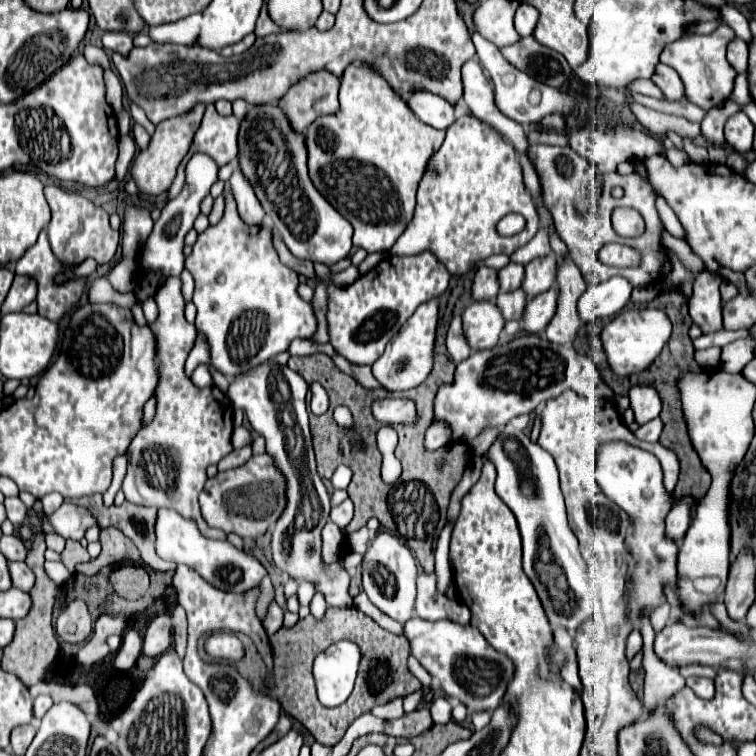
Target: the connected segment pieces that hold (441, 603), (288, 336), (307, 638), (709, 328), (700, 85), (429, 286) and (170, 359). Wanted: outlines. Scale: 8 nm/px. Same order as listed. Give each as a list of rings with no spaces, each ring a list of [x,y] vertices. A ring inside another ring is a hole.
[[[425,570],[419,572],[417,578],[417,602],[415,602],[415,614],[425,620],[441,620],[449,618],[463,626],[471,624],[471,610],[455,600],[449,600],[445,594],[437,590],[437,576],[435,572],[427,574]]]
[[[229,182],[225,184],[225,216],[219,224],[209,226],[203,234],[199,234],[191,256],[185,260],[185,268],[195,278],[195,294],[193,304],[197,306],[195,326],[201,330],[211,344],[211,362],[223,372],[229,380],[239,372],[247,372],[269,358],[285,352],[295,338],[311,338],[317,332],[317,318],[309,302],[305,302],[299,292],[299,274],[285,266],[279,260],[279,254],[273,246],[273,228],[265,224],[247,226],[235,204],[233,190]]]
[[[327,608],[321,620],[315,620],[311,614],[299,620],[293,628],[281,628],[271,636],[275,668],[273,668],[273,688],[271,694],[279,698],[283,710],[295,716],[323,746],[335,746],[349,724],[359,716],[371,712],[377,704],[387,704],[395,698],[403,698],[421,688],[421,682],[407,668],[407,658],[411,654],[409,642],[405,636],[391,634],[377,626],[369,616],[355,608]],[[339,640],[351,640],[361,648],[361,658],[369,664],[365,682],[357,682],[353,694],[337,708],[325,708],[317,700],[315,678],[313,678],[313,660],[317,652],[323,652]]]
[[[705,270],[701,278],[693,284],[693,294],[689,298],[689,314],[705,334],[717,332],[723,326],[719,284],[719,274],[711,274]]]
[[[721,24],[713,34],[683,36],[663,48],[661,62],[677,70],[677,74],[681,76],[683,86],[685,86],[685,98],[691,104],[695,104],[703,110],[709,110],[711,106],[715,106],[731,96],[737,72],[727,62],[725,48],[727,48],[729,40],[733,40],[733,38],[735,38],[735,32],[727,24]]]
[[[421,252],[415,256],[389,256],[351,286],[329,286],[327,320],[331,326],[331,344],[353,364],[373,364],[411,314],[423,302],[447,290],[449,278],[451,274],[433,252]]]
[[[167,278],[155,292],[155,302],[159,306],[159,318],[149,326],[155,336],[159,366],[159,382],[155,388],[157,410],[155,418],[137,432],[127,450],[129,464],[123,492],[129,502],[139,506],[173,508],[183,518],[191,518],[205,538],[224,540],[225,532],[209,528],[201,518],[198,498],[205,486],[205,468],[233,452],[233,406],[217,386],[197,388],[185,374],[185,360],[193,348],[197,330],[183,316],[185,298],[181,294],[181,278]]]

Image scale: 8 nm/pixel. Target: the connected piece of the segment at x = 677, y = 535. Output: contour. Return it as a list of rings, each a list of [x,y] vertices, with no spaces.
[[[681,496],[671,512],[667,514],[667,534],[675,540],[681,540],[687,532],[689,520],[691,520],[691,510],[695,506],[695,498],[691,496]]]

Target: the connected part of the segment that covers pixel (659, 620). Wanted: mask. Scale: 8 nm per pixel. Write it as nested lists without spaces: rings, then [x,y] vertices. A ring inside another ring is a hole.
[[[663,604],[659,612],[653,612],[653,614],[651,614],[653,630],[655,630],[655,632],[659,632],[659,630],[667,624],[667,620],[669,620],[669,604]]]

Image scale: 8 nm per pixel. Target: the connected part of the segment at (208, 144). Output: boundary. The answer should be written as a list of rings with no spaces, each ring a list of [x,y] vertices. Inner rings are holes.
[[[209,104],[189,154],[201,152],[211,156],[217,166],[225,166],[227,162],[237,158],[237,134],[239,120],[233,114],[221,116],[215,106]]]

